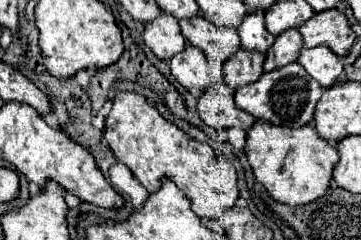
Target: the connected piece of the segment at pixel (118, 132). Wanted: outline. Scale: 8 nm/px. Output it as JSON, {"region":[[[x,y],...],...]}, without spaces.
{"region":[[[120,92],[112,102],[112,112],[106,118],[104,140],[116,160],[130,168],[148,192],[156,192],[162,180],[170,180],[192,200],[192,210],[200,218],[214,220],[230,210],[238,198],[236,170],[232,162],[216,158],[208,144],[200,144],[184,134],[178,126],[164,120],[158,110],[144,98],[132,92]]]}

